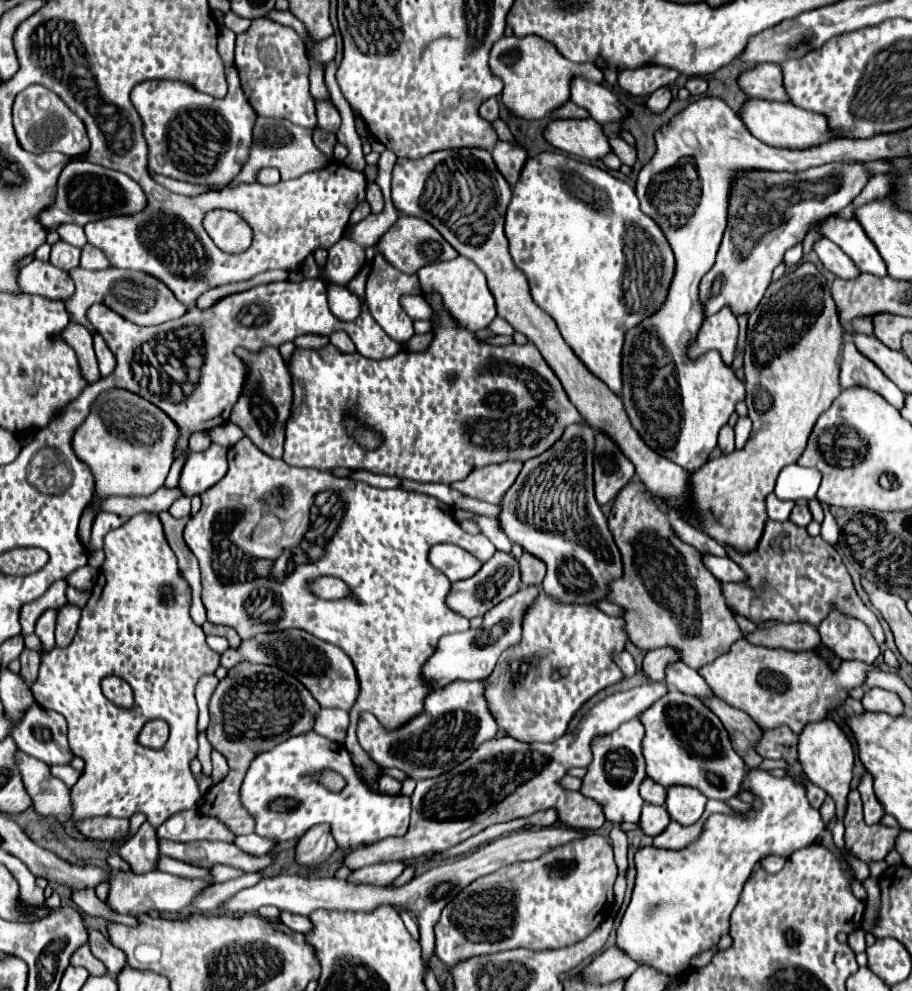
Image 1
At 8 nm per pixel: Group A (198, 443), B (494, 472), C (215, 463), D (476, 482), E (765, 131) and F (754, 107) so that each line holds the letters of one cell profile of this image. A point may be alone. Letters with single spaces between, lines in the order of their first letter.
A
B D
C
E F

